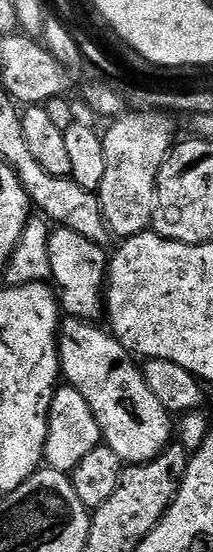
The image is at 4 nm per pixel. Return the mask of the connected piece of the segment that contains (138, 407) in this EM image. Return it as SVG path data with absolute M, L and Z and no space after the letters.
M65 317L61 321L58 337L63 381L82 392L86 404L90 404L90 412L94 412L94 420L98 420L103 445L114 448L114 452L118 452L118 456L126 464L154 460L173 441L174 418L166 408L162 408L162 403L154 396L154 392L150 392L143 369L132 363L135 362L133 355L107 329L99 330L96 324L84 322L80 318Z

